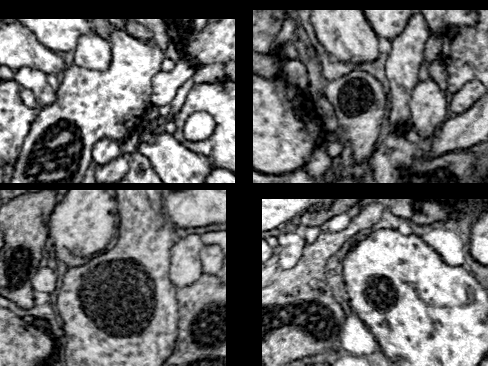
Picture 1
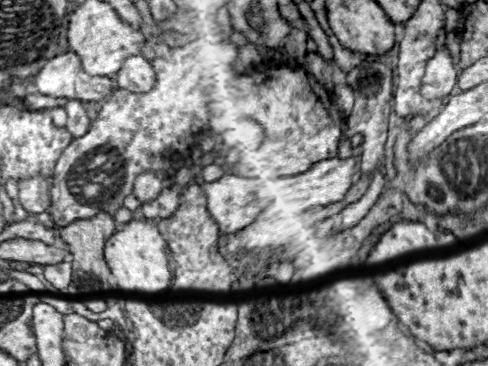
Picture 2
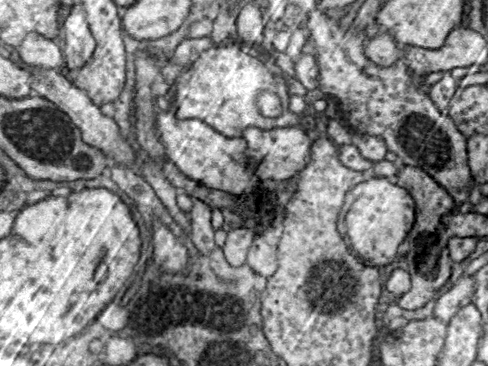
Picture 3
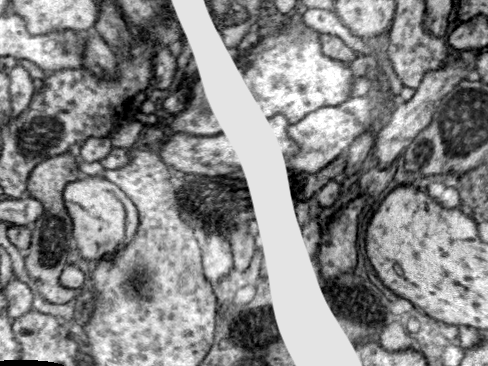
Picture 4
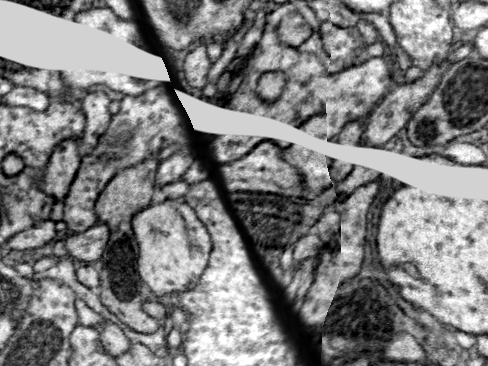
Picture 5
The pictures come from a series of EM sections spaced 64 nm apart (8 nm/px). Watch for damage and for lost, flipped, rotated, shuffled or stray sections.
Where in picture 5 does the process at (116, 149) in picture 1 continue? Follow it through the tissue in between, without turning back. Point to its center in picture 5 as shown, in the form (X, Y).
(172, 170)

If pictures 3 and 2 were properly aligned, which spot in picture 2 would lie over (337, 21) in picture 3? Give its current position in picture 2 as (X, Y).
(191, 48)

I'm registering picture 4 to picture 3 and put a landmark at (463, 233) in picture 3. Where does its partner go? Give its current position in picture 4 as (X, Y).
(14, 219)

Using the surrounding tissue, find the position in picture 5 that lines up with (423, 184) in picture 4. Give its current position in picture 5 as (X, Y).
(436, 147)

